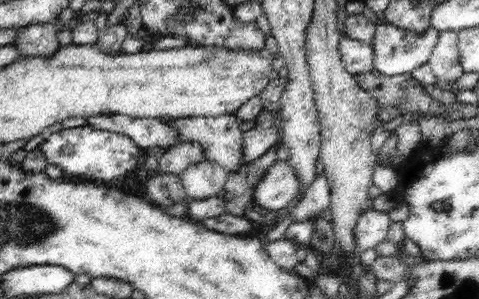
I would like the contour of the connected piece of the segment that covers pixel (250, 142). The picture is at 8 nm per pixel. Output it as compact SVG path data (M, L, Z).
M262 109L255 118L255 127L243 132L243 166L259 159L280 140L278 114L275 111Z

